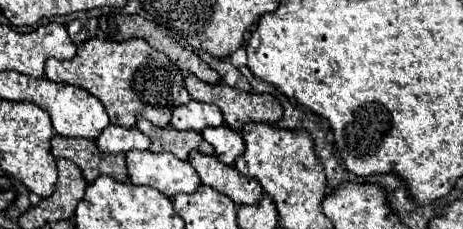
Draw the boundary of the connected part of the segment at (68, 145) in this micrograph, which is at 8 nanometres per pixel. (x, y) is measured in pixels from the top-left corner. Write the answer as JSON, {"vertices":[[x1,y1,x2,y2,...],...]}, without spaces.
{"vertices":[[53,136,51,138,51,152,55,158,73,160,87,182,93,182,97,176,113,176,119,182,127,180,127,166,125,154,103,154,99,152,95,140,89,138,65,138]]}

